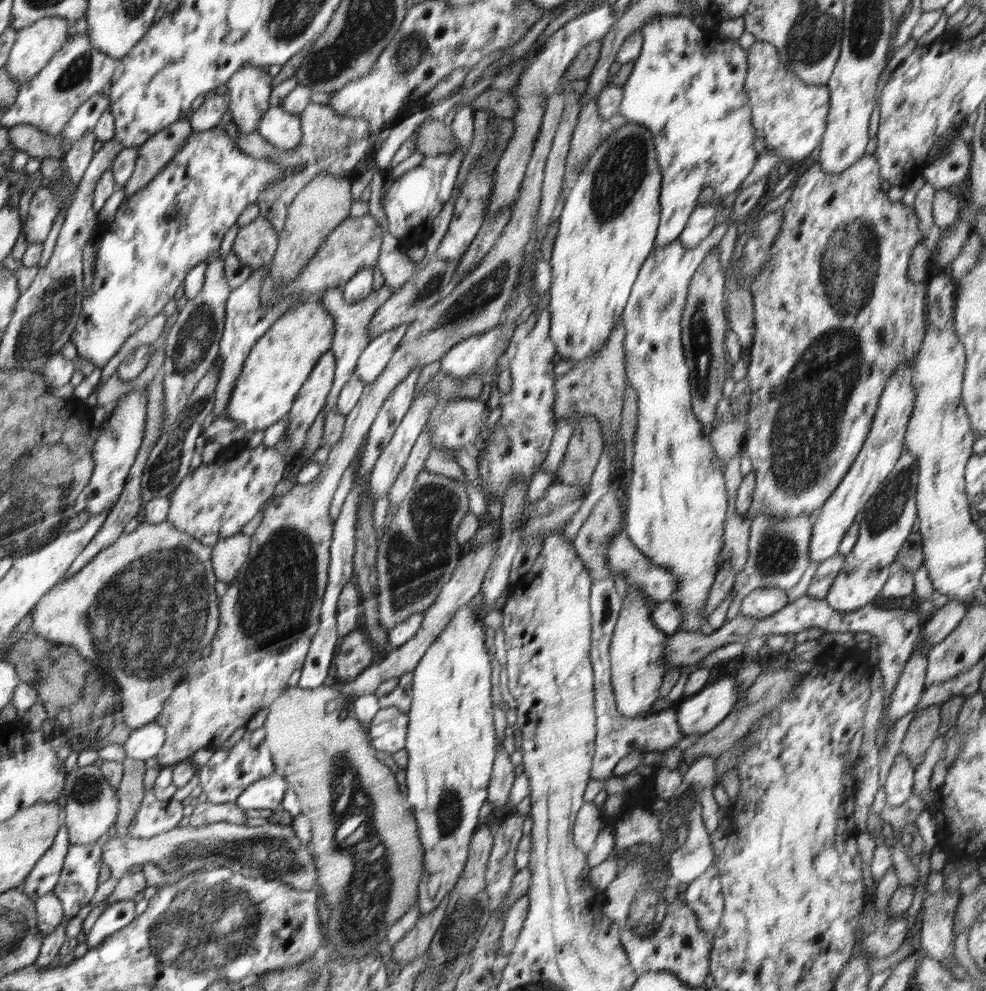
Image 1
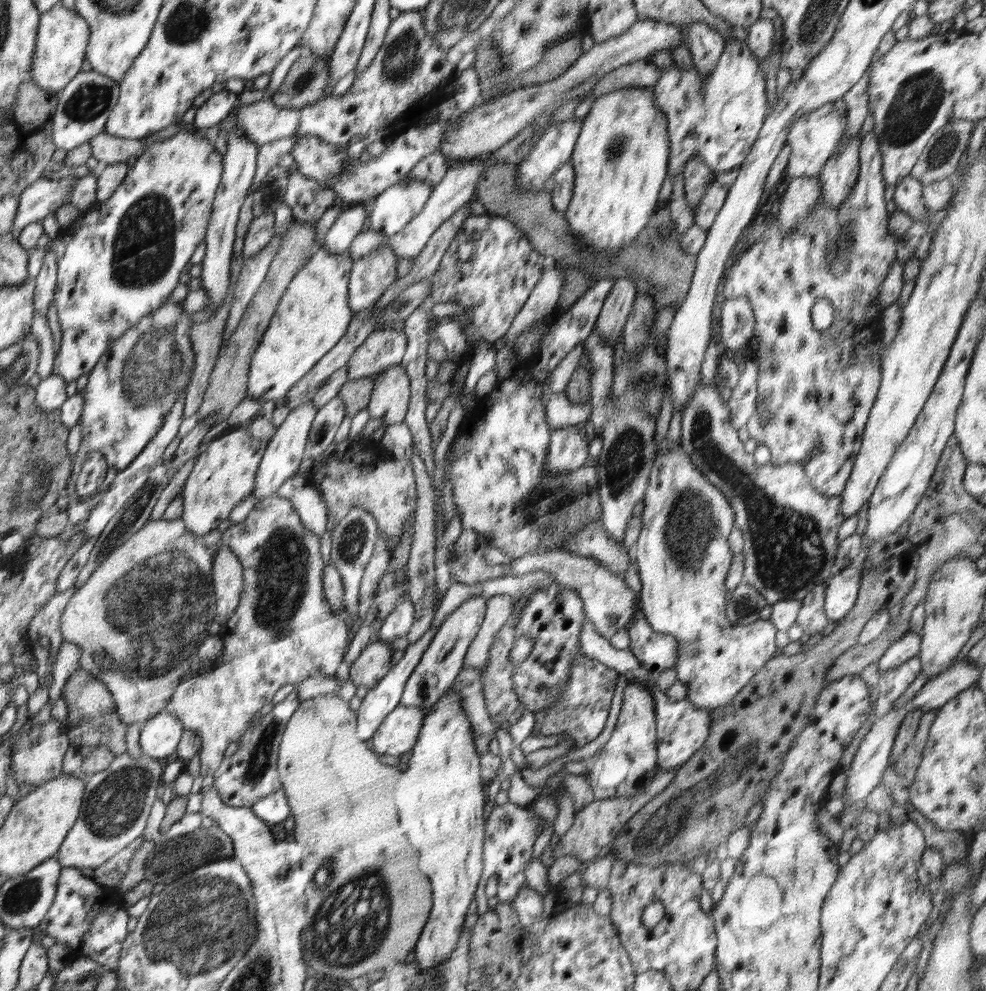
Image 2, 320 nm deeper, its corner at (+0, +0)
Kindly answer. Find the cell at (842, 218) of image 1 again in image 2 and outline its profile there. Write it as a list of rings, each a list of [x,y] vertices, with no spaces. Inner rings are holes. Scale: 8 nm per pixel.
[[[872,131],[861,138],[860,150],[859,150],[859,161],[860,171],[858,179],[854,184],[854,189],[850,190],[850,197],[840,205],[840,207],[832,208],[826,207],[824,201],[820,200],[810,211],[809,215],[803,218],[802,222],[799,222],[797,226],[794,226],[794,231],[786,232],[786,235],[782,235],[782,232],[778,229],[776,219],[772,221],[769,229],[766,230],[760,240],[755,244],[747,248],[747,250],[739,250],[735,258],[729,264],[726,270],[726,276],[722,281],[720,287],[720,298],[721,299],[733,299],[736,297],[748,297],[748,302],[752,306],[752,312],[755,318],[754,334],[758,341],[759,349],[754,352],[758,363],[758,374],[757,374],[757,397],[758,404],[754,410],[755,413],[750,417],[747,422],[747,432],[749,438],[754,438],[758,441],[758,445],[766,446],[771,451],[771,463],[773,465],[783,465],[786,463],[804,462],[804,470],[807,475],[810,484],[822,494],[827,497],[833,497],[842,494],[845,484],[850,478],[850,473],[853,465],[855,464],[856,455],[859,454],[862,435],[865,433],[866,423],[868,422],[869,412],[871,411],[872,405],[876,400],[879,386],[881,383],[881,355],[880,351],[882,347],[886,348],[886,345],[882,343],[882,319],[884,318],[884,309],[880,307],[878,303],[879,288],[891,266],[898,259],[898,241],[894,240],[890,236],[888,230],[889,215],[886,211],[885,200],[885,183],[882,176],[882,155],[875,132]],[[819,298],[830,301],[832,308],[834,309],[833,322],[827,330],[818,331],[814,329],[812,325],[811,312],[812,307],[816,304]],[[762,412],[770,412],[772,419],[768,420],[766,426],[760,425],[759,416]]]

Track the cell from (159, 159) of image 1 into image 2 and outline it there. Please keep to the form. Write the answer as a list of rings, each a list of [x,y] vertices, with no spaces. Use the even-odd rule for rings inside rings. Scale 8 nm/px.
[[[102,131],[89,140],[91,156],[106,164],[126,163],[130,156],[142,154],[148,144],[145,138],[125,139],[118,138]]]

